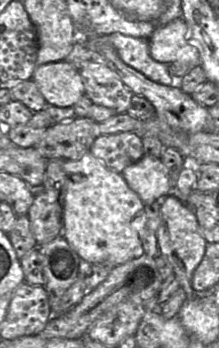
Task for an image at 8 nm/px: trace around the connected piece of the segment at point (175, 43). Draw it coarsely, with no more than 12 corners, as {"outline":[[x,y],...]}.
{"outline":[[183,18],[157,27],[149,52],[161,63],[200,65]]}

